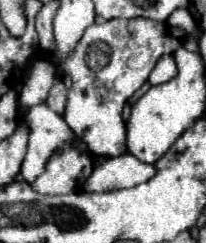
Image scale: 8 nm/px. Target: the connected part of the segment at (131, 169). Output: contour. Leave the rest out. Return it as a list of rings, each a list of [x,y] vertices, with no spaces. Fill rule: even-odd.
[[[120,154],[114,158],[108,158],[106,162],[98,164],[92,170],[92,176],[74,192],[110,192],[118,188],[132,188],[136,184],[142,184],[150,180],[156,174],[152,164],[140,162],[132,154]]]

